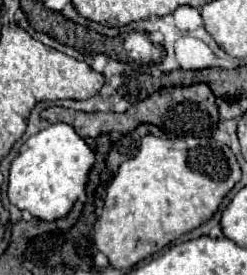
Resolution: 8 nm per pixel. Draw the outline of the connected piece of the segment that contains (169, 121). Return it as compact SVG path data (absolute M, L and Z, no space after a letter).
M198 83L198 85L190 85L190 87L166 87L160 89L156 93L152 93L148 99L132 105L126 113L84 113L84 111L74 111L74 109L66 109L66 107L48 107L42 111L42 119L50 121L50 123L68 123L76 129L76 133L80 137L98 137L100 133L112 133L112 131L120 131L120 133L130 133L134 131L140 123L152 123L158 125L164 135L168 137L204 137L214 133L214 129L218 127L218 105L216 105L216 97L210 91L210 87L206 83Z

